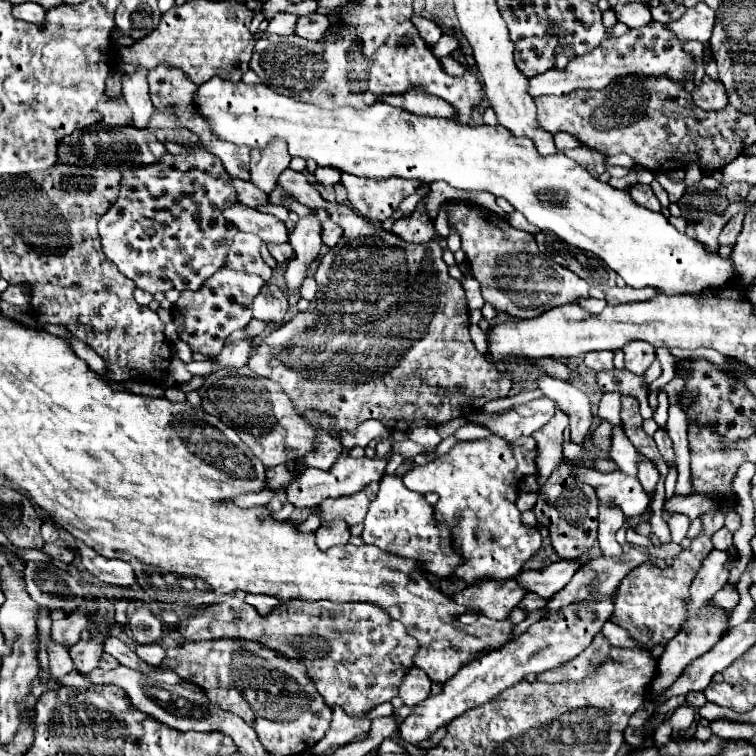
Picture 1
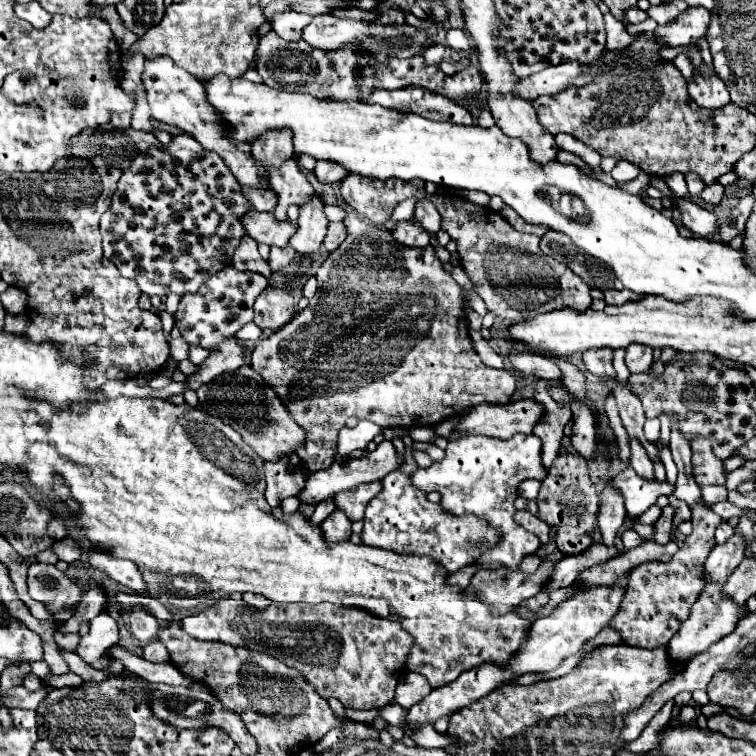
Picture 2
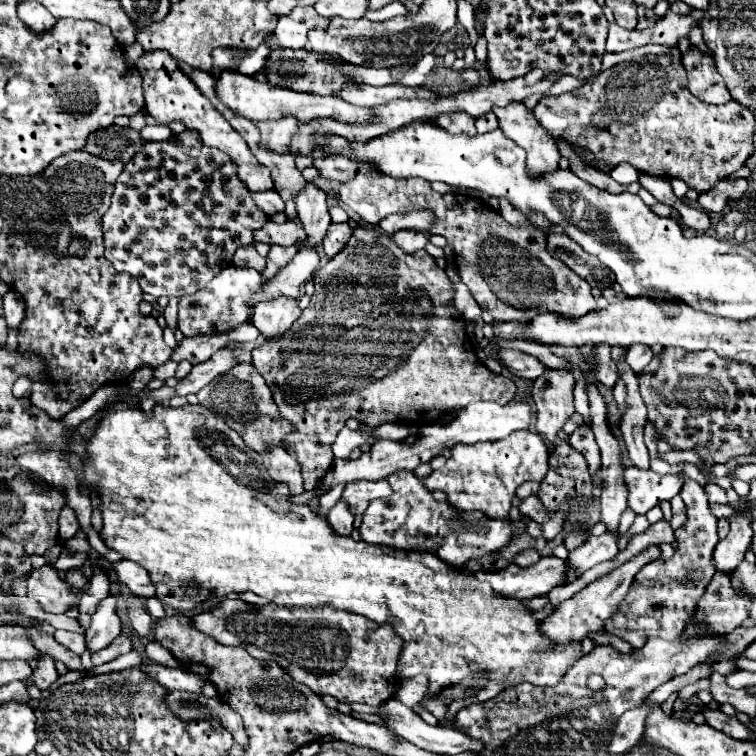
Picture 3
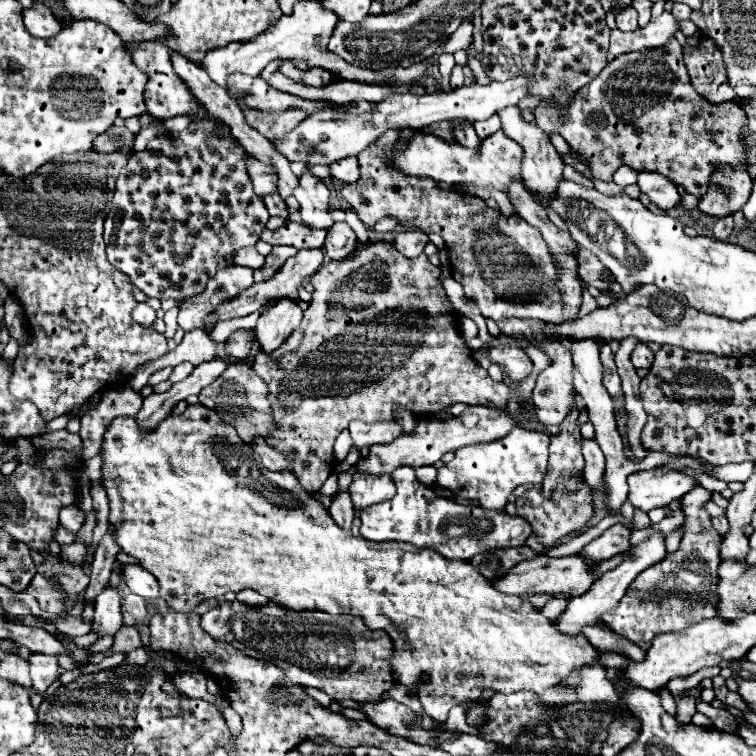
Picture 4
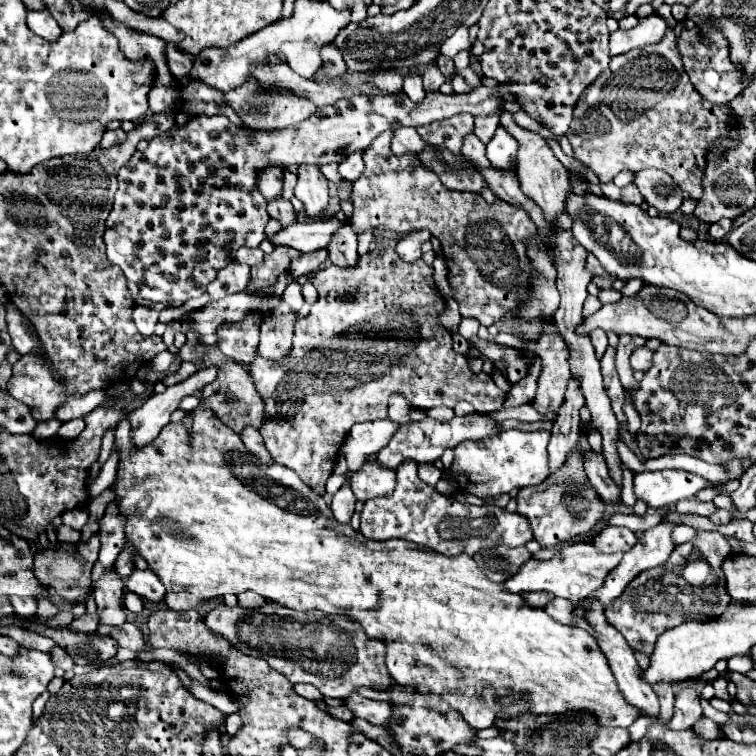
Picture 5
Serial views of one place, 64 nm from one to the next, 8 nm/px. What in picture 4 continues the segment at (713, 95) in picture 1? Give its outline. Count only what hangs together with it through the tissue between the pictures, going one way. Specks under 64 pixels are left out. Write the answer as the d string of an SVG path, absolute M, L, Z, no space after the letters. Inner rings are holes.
M698 32L696 36L688 38L688 44L684 46L684 64L694 90L708 102L722 104L736 98L724 74L722 54L716 50L716 44L710 38L704 38L704 34Z

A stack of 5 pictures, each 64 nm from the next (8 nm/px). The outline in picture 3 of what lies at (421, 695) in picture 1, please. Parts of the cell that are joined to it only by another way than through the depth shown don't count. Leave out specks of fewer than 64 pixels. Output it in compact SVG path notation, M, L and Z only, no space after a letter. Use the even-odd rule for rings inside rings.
M416 678L404 680L396 690L396 698L408 708L414 708L416 704L420 704L426 694L428 694L428 684L424 680L416 680Z

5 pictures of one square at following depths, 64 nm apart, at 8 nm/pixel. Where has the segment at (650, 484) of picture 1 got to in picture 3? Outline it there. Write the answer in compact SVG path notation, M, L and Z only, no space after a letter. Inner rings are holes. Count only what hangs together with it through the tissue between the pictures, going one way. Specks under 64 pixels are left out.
M624 358L618 364L618 372L626 382L626 388L628 388L626 402L630 406L630 410L622 418L620 430L622 430L622 436L624 436L624 444L626 444L632 466L644 470L644 468L650 468L648 448L646 448L644 436L642 436L642 430L644 430L644 424L646 424L646 406L644 406L644 402L640 398L640 392L638 392L638 376L628 370Z

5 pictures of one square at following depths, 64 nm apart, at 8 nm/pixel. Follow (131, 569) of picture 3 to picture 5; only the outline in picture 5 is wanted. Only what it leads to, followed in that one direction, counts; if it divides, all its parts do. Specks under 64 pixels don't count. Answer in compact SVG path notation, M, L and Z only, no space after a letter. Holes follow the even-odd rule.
M134 568L134 572L126 580L126 588L130 592L136 592L138 596L142 596L148 602L160 602L164 598L164 584L150 570Z

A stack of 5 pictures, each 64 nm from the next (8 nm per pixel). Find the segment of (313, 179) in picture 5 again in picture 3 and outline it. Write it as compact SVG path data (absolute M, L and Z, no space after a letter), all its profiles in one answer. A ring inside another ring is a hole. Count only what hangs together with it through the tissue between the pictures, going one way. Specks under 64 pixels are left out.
M308 182L306 188L296 198L296 210L298 210L298 220L306 230L306 240L296 242L296 248L298 250L316 248L326 236L326 230L330 226L326 194L320 188L316 188L312 182Z

